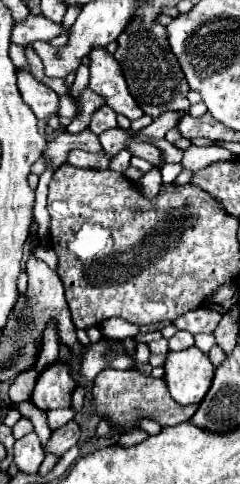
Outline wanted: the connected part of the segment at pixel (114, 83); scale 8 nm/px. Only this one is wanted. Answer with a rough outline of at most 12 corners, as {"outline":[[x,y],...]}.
{"outline":[[106,48],[88,52],[90,88],[130,120],[144,112]]}

